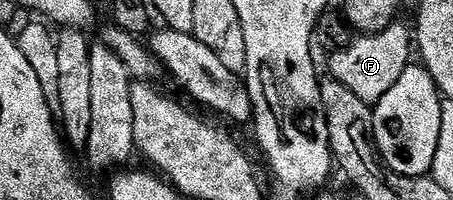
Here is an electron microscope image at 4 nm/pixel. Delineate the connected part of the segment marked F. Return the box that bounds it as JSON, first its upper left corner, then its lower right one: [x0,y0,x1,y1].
[329,23,412,107]

